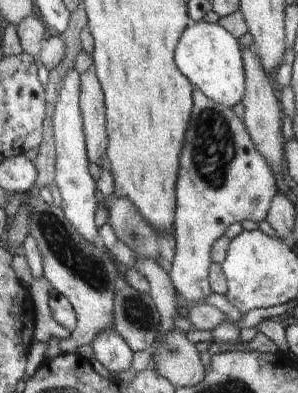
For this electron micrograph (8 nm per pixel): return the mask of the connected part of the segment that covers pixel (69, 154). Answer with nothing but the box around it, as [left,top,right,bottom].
[52,69,105,248]

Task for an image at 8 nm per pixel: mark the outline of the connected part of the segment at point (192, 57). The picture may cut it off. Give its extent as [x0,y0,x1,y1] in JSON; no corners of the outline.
[175,20,245,109]

